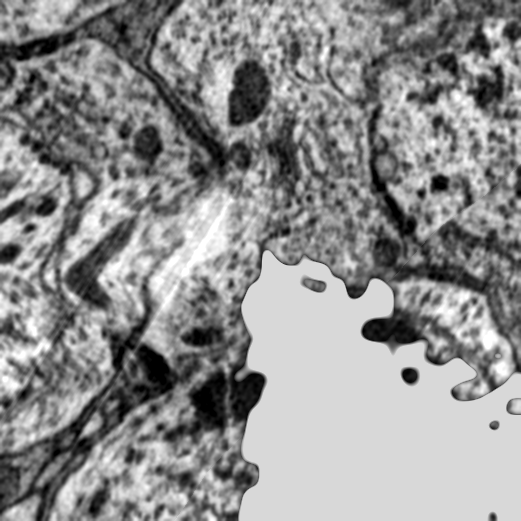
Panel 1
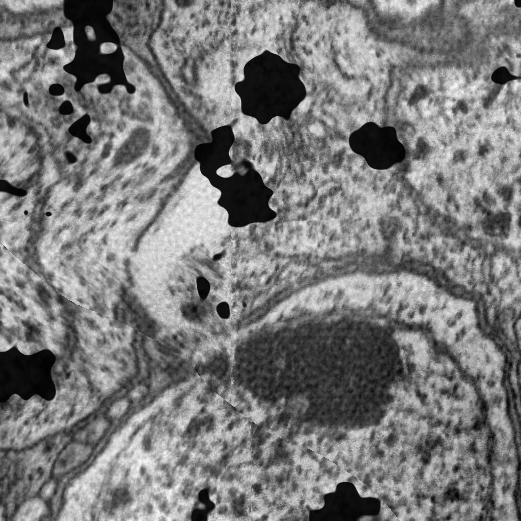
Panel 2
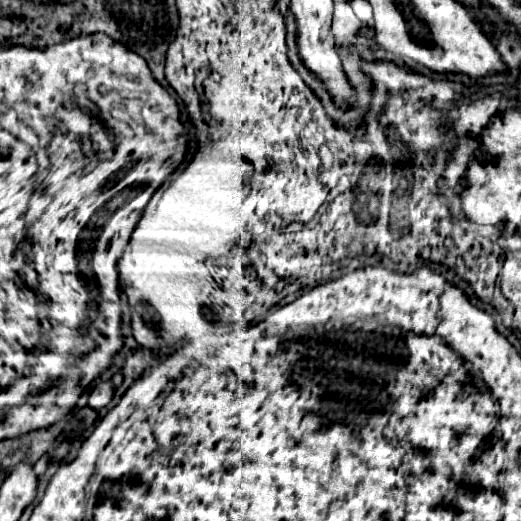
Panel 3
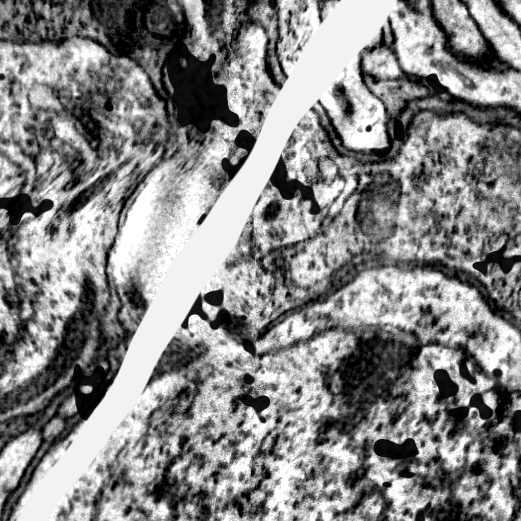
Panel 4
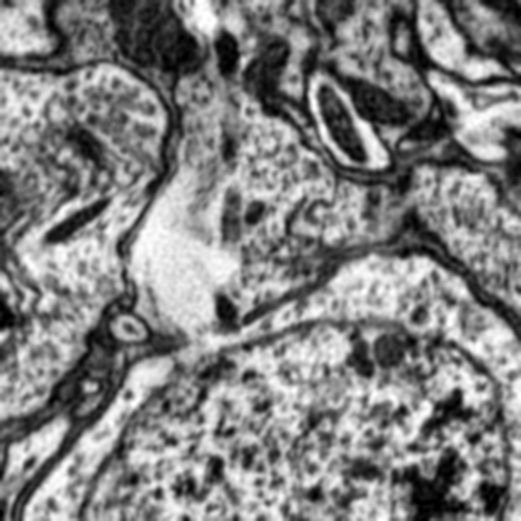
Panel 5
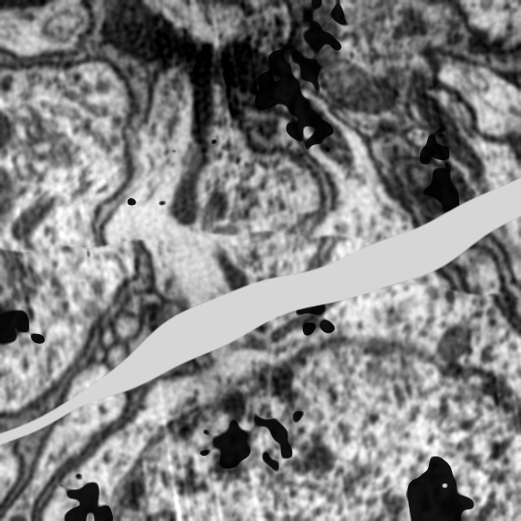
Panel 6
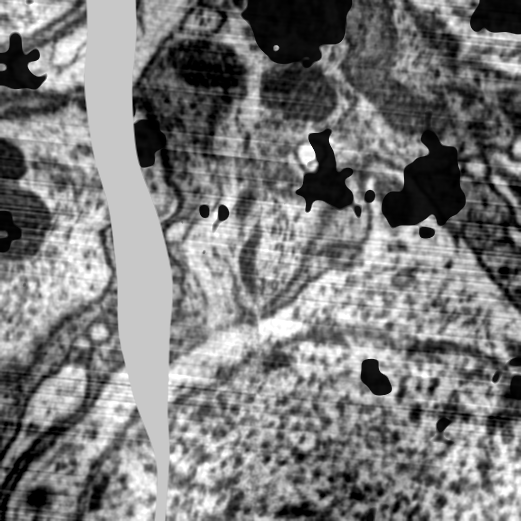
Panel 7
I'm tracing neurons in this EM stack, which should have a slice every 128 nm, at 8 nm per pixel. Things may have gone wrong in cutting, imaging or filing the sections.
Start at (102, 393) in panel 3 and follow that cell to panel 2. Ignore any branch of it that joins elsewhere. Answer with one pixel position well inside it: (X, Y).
(118, 410)

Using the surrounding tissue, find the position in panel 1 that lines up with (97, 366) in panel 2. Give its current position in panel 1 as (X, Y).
(74, 372)

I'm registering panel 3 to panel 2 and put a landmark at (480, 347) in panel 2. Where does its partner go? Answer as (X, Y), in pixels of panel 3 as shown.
(490, 354)

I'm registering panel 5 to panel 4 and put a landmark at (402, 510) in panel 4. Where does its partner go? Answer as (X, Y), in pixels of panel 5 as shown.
(393, 503)

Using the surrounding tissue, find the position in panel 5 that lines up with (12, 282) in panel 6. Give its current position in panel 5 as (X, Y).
(0, 294)

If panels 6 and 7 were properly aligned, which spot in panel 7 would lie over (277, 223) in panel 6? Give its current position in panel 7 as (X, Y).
(314, 246)

